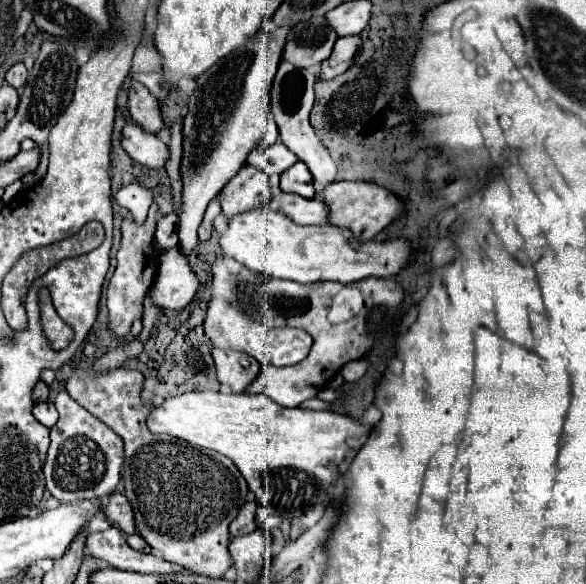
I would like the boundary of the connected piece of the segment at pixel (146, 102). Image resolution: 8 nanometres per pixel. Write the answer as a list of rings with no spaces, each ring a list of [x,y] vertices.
[[[132,83],[132,89],[128,91],[128,111],[132,121],[142,127],[146,133],[158,135],[164,129],[164,121],[160,117],[160,105],[154,95],[142,85]]]

